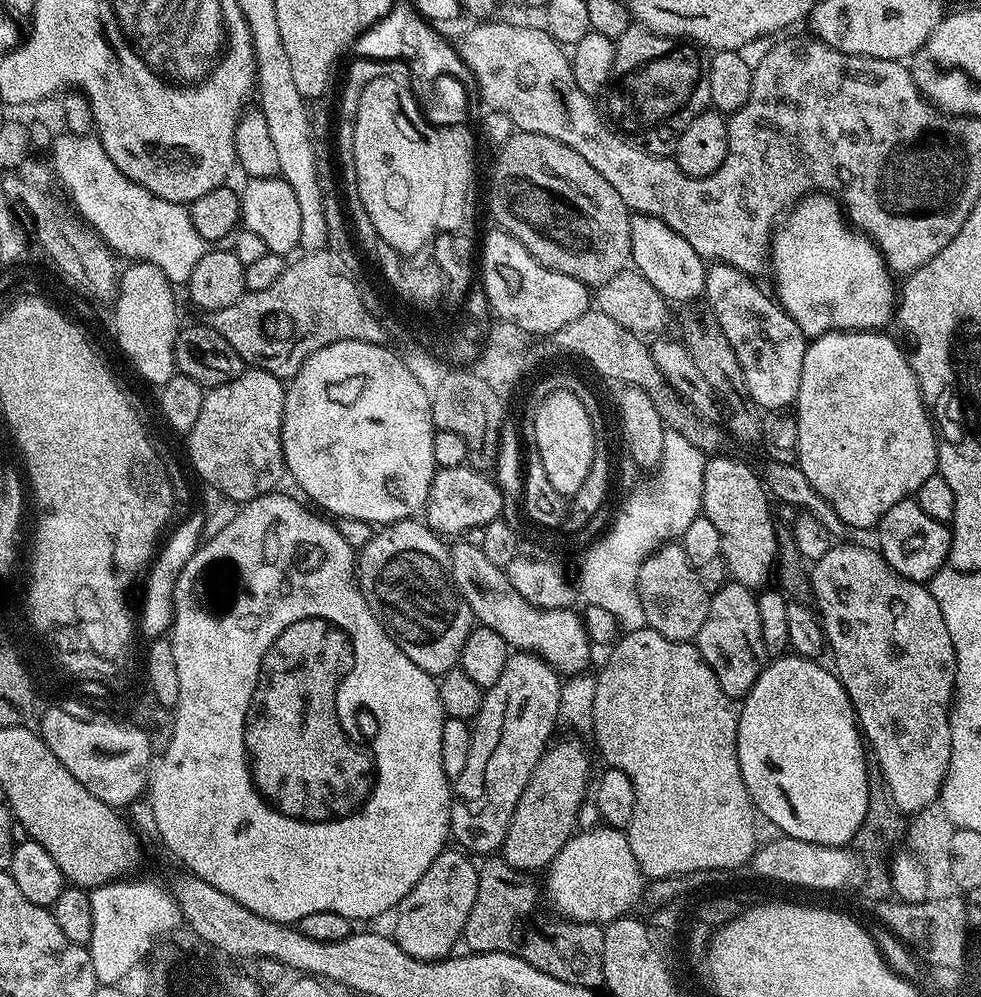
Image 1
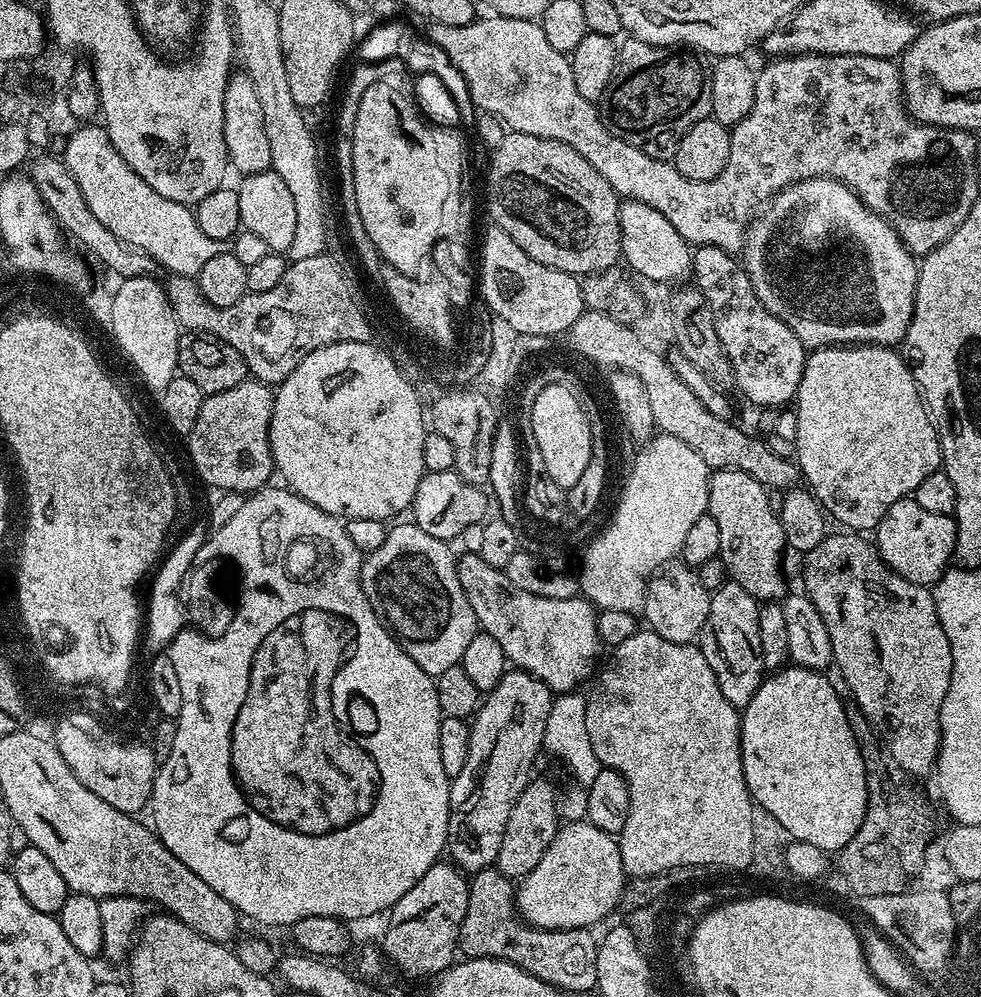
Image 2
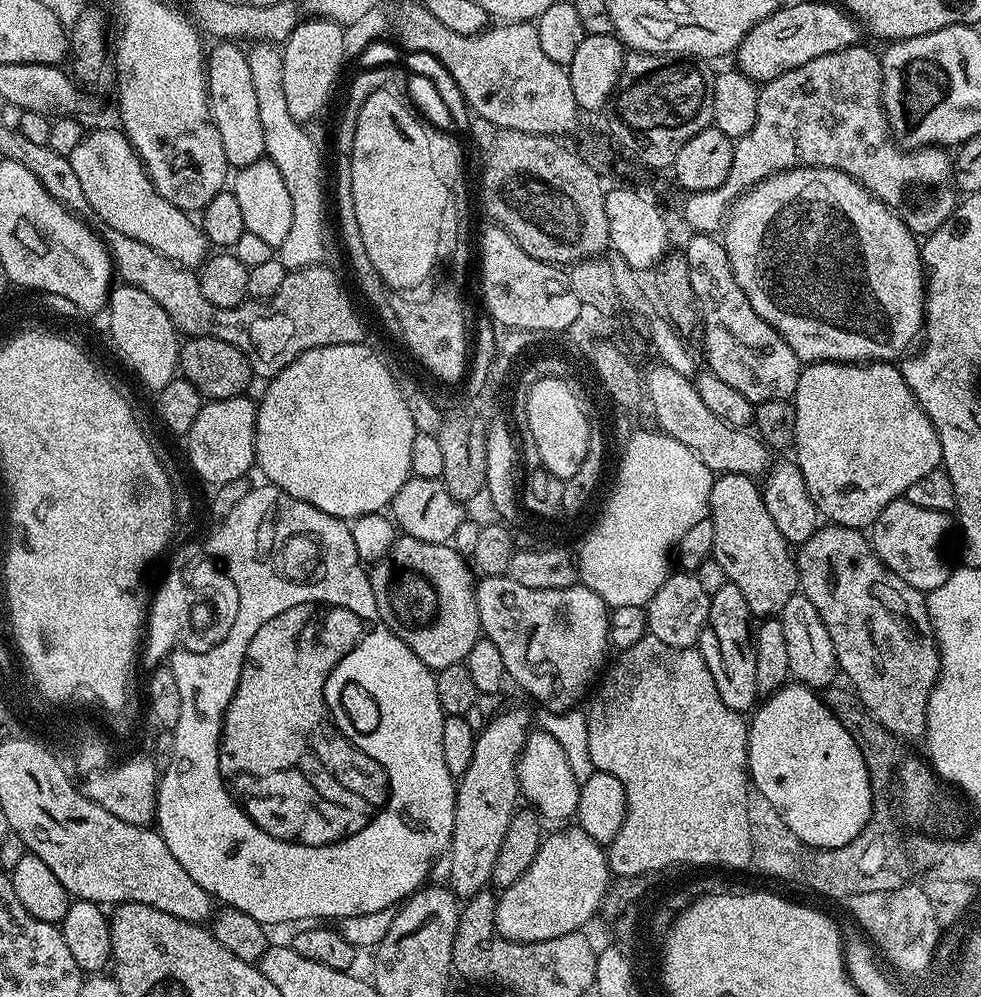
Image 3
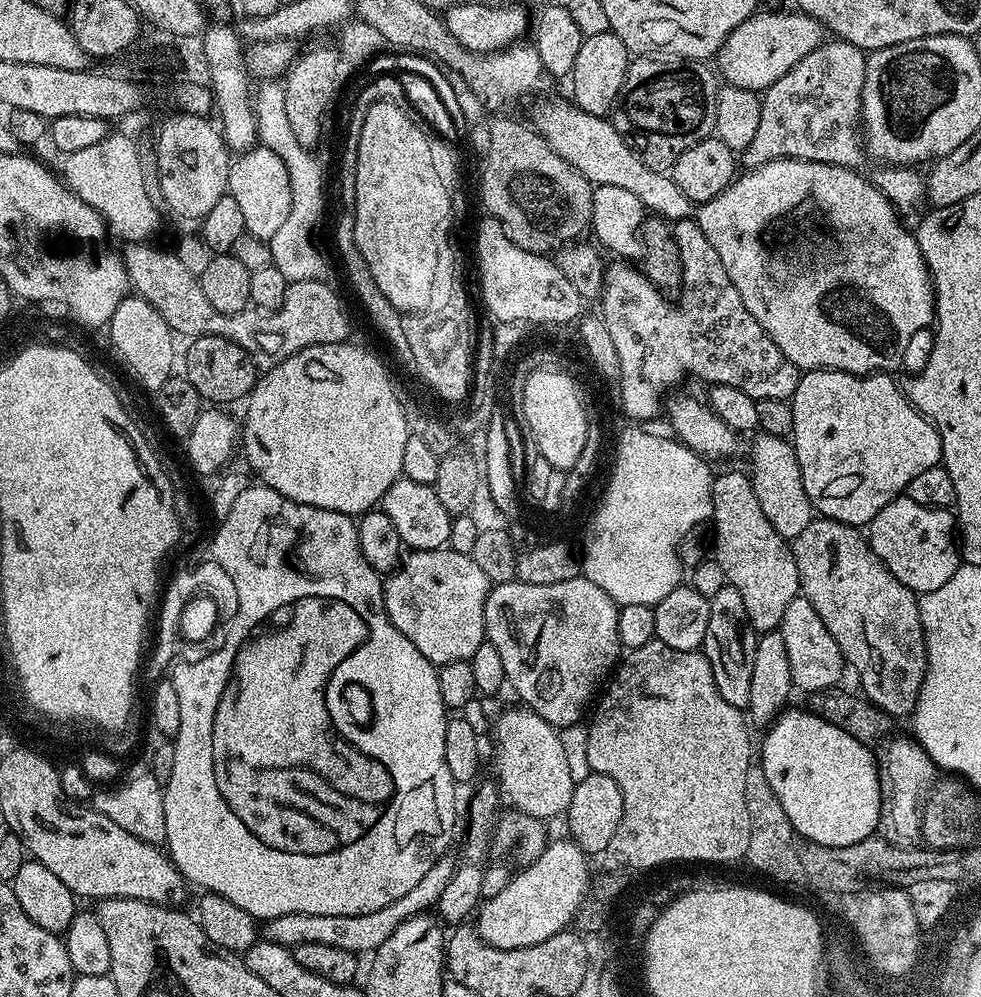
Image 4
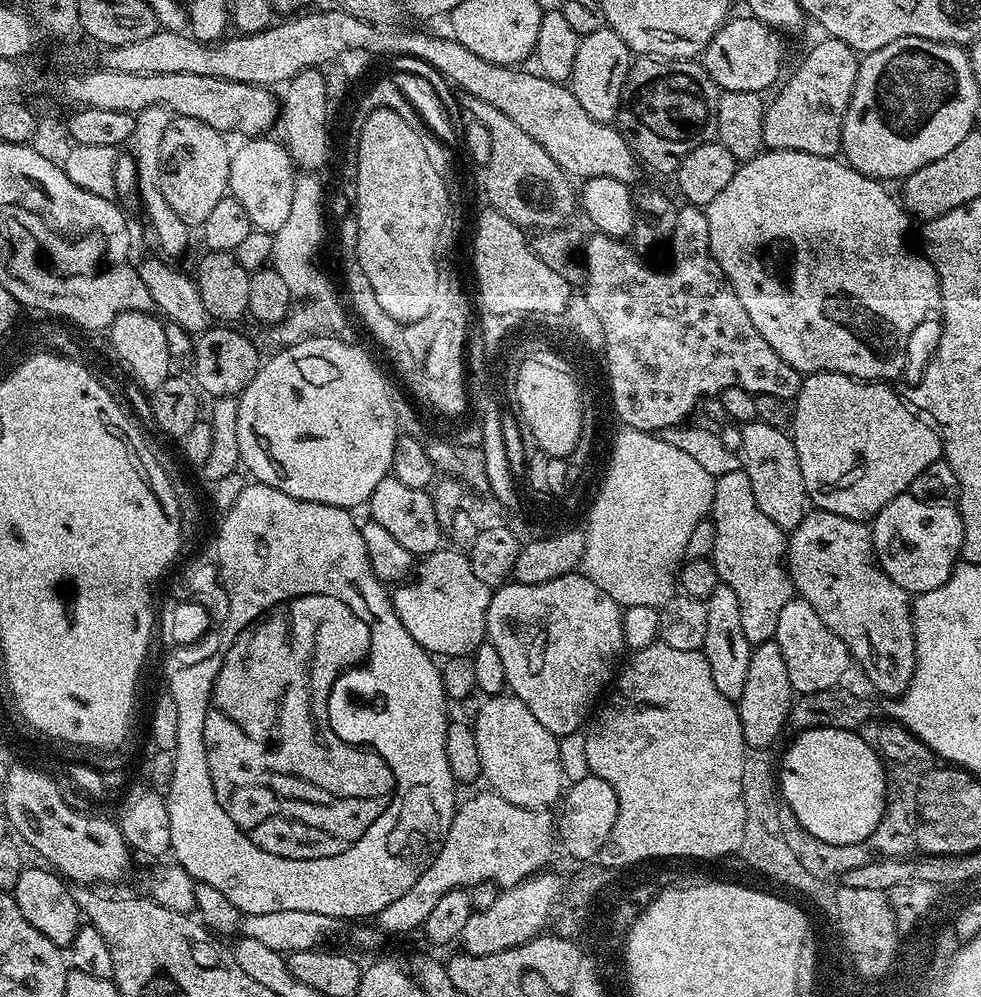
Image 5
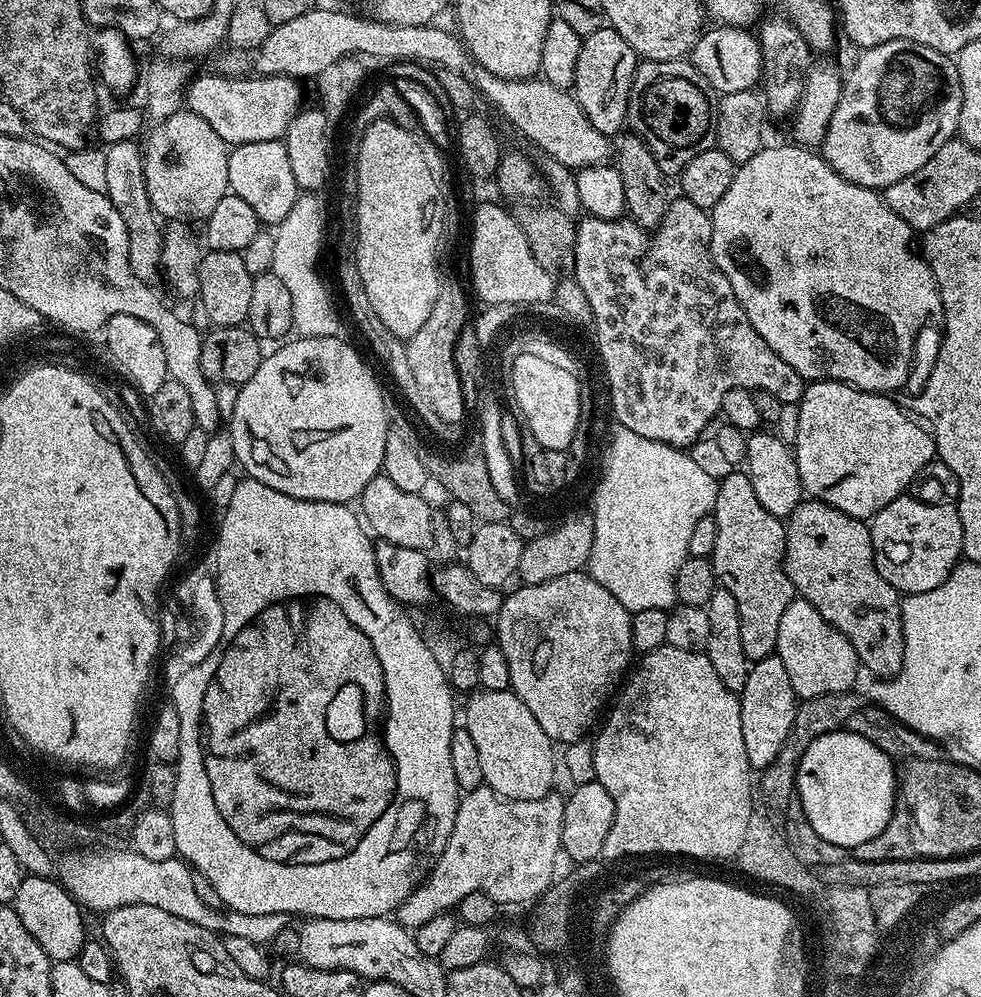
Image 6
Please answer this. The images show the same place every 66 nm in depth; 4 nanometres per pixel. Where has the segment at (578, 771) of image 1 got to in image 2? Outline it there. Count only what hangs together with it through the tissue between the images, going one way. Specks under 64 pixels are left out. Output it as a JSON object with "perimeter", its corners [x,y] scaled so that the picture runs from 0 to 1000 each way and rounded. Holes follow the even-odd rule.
{"perimeter":[[[543,781],[532,792],[528,804],[524,804],[524,812],[520,812],[520,821],[516,824],[516,837],[512,837],[512,850],[508,853],[505,870],[519,881],[532,881],[540,877],[540,873],[548,869],[552,857],[557,857],[557,849],[565,845],[565,837],[572,825],[566,788],[559,782]]]}

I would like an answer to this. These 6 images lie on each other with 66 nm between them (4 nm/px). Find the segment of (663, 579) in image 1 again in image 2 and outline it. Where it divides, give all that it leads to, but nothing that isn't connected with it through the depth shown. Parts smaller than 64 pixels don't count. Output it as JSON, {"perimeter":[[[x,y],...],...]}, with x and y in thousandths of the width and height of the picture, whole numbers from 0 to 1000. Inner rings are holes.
{"perimeter":[[[700,568],[685,569],[670,573],[661,583],[661,590],[656,593],[654,618],[661,621],[660,629],[679,640],[679,644],[704,646],[717,632],[720,616],[724,616],[726,595],[720,592],[720,588],[716,588],[713,573]]]}

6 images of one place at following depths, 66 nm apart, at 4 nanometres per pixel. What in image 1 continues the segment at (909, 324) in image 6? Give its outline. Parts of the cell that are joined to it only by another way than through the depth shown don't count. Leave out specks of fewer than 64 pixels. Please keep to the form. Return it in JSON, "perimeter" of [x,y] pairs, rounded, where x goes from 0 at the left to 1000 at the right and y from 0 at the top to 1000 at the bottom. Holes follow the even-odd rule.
{"perimeter":[[[829,195],[814,201],[792,224],[785,246],[785,274],[791,284],[790,300],[818,330],[821,338],[840,337],[843,333],[901,331],[911,321],[915,308],[915,285],[912,285],[900,255],[893,244],[862,220],[856,202],[843,195]]]}

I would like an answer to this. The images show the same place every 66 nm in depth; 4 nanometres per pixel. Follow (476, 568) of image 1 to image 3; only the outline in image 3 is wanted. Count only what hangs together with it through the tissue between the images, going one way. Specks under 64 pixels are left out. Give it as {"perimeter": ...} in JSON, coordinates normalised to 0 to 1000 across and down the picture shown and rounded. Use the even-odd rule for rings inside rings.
{"perimeter":[[[516,576],[512,578],[490,577],[488,581],[484,583],[483,589],[485,592],[485,611],[489,617],[489,628],[492,637],[499,644],[504,644],[504,648],[508,648],[508,652],[512,655],[512,664],[514,665],[514,673],[517,681],[521,683],[521,685],[523,682],[532,693],[539,694],[539,696],[551,706],[551,711],[560,714],[578,714],[586,711],[588,707],[590,707],[587,705],[598,696],[599,689],[601,689],[603,685],[606,685],[604,687],[609,685],[610,679],[618,670],[616,661],[619,660],[620,654],[622,655],[622,647],[620,644],[621,607],[617,606],[614,600],[610,600],[610,596],[606,596],[606,592],[601,592],[590,584],[580,590],[570,590],[569,592],[544,592],[540,588],[532,588],[532,584],[524,584]]]}

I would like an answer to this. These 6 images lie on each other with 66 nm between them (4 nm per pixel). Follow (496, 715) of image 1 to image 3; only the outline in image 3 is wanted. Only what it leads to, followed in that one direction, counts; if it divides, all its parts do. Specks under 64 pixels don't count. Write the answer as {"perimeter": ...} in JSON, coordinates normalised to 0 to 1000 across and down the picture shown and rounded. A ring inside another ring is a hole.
{"perimeter":[[[522,710],[504,719],[486,735],[479,768],[475,768],[475,776],[467,779],[463,832],[455,859],[459,890],[466,900],[494,894],[502,882],[504,861],[512,853],[512,841],[528,810],[526,802],[531,795],[527,768],[540,735],[539,726],[540,716],[534,710]]]}

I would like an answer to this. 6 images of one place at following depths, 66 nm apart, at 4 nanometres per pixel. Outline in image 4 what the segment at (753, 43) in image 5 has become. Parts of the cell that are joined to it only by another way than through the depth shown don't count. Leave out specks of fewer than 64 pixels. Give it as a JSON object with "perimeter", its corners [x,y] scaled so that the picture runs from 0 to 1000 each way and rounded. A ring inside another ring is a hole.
{"perimeter":[[[775,10],[765,18],[760,18],[760,22],[756,22],[756,26],[748,26],[748,30],[744,30],[740,42],[736,42],[733,52],[728,57],[733,79],[738,84],[747,84],[756,90],[765,90],[772,94],[778,93],[779,89],[785,87],[789,82],[793,82],[793,78],[797,78],[797,74],[801,74],[809,66],[813,66],[813,62],[818,62],[818,58],[822,58],[822,54],[830,51],[835,44],[841,43],[840,25],[835,24],[830,17],[823,16],[821,12],[806,11],[778,12]]]}

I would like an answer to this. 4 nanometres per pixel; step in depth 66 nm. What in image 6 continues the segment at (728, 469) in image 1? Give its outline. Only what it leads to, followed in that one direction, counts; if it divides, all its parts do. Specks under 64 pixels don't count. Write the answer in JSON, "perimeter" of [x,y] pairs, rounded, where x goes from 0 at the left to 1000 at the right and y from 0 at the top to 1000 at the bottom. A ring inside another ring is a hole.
{"perimeter":[[[747,471],[730,486],[728,521],[732,540],[724,559],[733,589],[748,596],[752,604],[752,628],[756,652],[762,663],[770,664],[788,657],[793,644],[793,624],[801,608],[809,601],[805,580],[799,574],[800,523],[785,516],[773,504],[765,479],[758,471]]]}

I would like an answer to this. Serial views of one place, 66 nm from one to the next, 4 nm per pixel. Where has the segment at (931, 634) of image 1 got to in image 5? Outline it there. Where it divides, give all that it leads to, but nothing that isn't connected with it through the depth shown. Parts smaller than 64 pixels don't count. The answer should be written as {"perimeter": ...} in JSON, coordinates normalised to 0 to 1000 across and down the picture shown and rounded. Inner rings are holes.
{"perimeter":[[[825,513],[802,539],[801,569],[810,597],[826,604],[826,608],[830,608],[830,616],[834,616],[845,632],[858,640],[865,659],[881,669],[886,684],[904,700],[918,698],[928,688],[934,667],[930,602],[928,596],[911,585],[893,565],[888,529],[875,522],[858,520],[858,516]]]}

